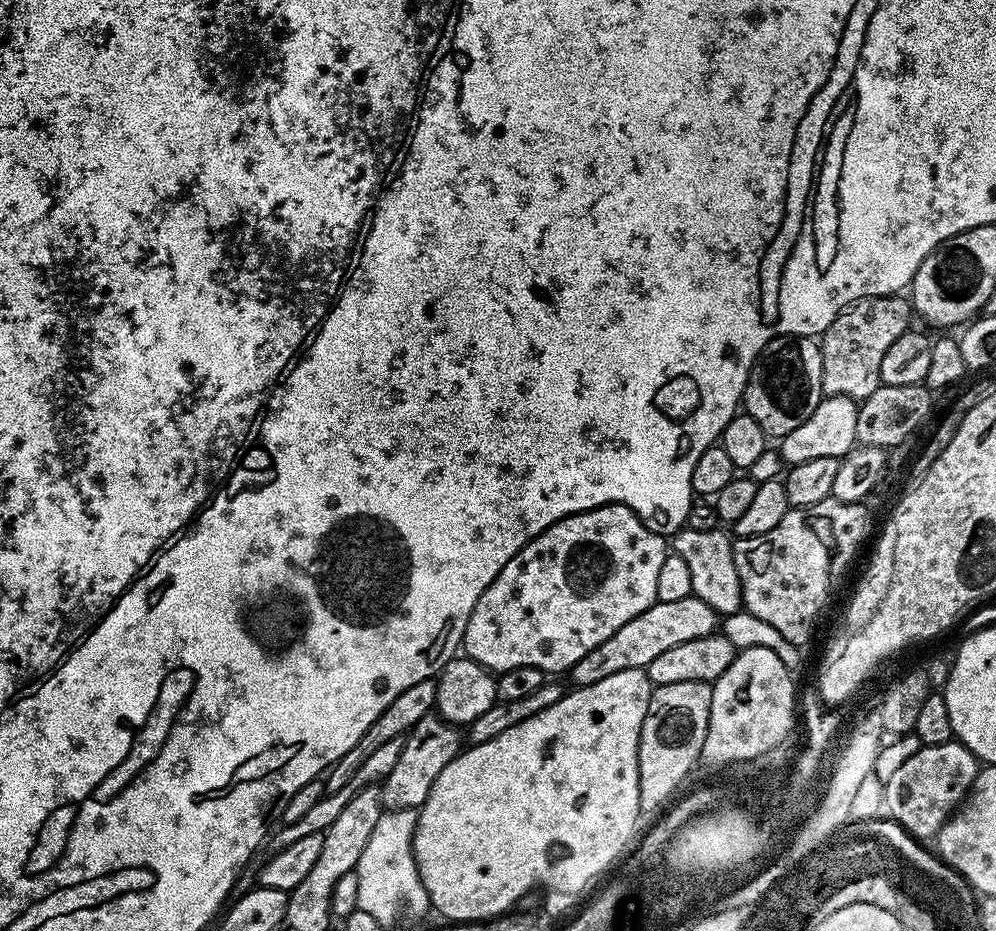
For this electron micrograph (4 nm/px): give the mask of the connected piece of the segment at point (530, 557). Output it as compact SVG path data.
M604 504L601 508L591 508L589 512L576 512L573 516L562 518L557 524L551 524L542 534L535 536L522 550L518 550L518 554L514 554L514 558L510 558L510 562L506 562L506 566L502 566L502 570L494 578L494 582L490 582L490 586L482 594L482 598L478 598L478 602L466 622L462 641L463 655L467 656L469 660L478 662L493 674L518 670L518 666L541 668L545 674L567 673L574 666L574 662L578 662L578 658L582 658L582 654L590 654L590 650L594 650L594 646L598 646L598 642L606 642L606 638L610 638L610 634L614 634L614 630L626 626L626 622L638 618L638 614L642 614L650 605L657 603L658 574L665 555L665 537L648 529L644 522L637 518L625 504Z

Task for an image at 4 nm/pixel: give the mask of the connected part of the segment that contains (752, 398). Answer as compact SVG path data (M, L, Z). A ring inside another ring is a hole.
M779 336L760 351L744 387L742 408L762 426L769 438L783 438L790 430L798 430L820 405L822 386L822 354L819 343L807 336Z

